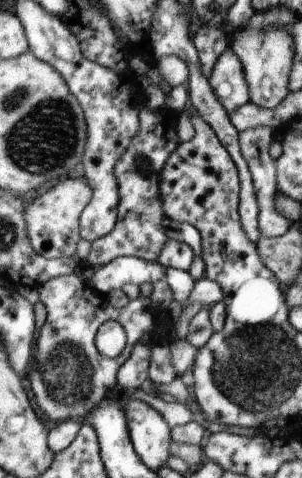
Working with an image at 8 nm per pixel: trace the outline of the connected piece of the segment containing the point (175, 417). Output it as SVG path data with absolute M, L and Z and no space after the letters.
M135 389L129 399L137 399L147 403L161 415L170 429L191 421L191 407L177 401L164 402L152 392Z

